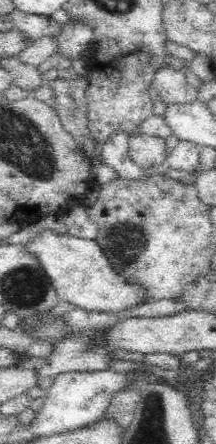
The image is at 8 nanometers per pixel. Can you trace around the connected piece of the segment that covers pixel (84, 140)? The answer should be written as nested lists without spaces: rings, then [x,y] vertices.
[[[62,77],[54,79],[54,81],[45,81],[45,84],[50,86],[52,93],[54,93],[54,97],[52,97],[52,101],[50,101],[50,109],[57,115],[63,128],[78,142],[79,152],[93,159],[99,151],[99,148],[97,148],[92,139],[90,139],[87,128],[87,98],[85,94],[89,83],[84,77],[70,80],[61,78]]]

